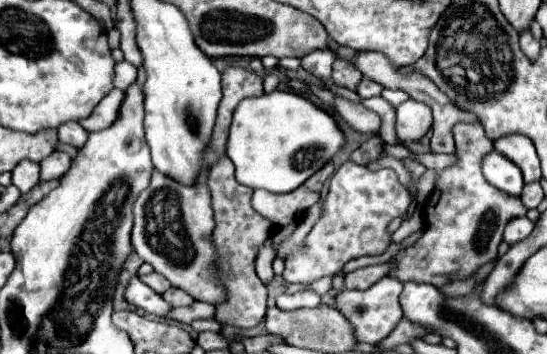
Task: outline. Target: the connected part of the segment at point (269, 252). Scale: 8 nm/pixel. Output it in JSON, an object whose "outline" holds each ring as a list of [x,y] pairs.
{"outline":[[[266,239],[264,249],[260,249],[256,257],[256,273],[262,279],[262,283],[268,283],[274,277],[274,271],[272,271],[274,257],[276,257],[276,249],[272,247],[272,239]]]}

